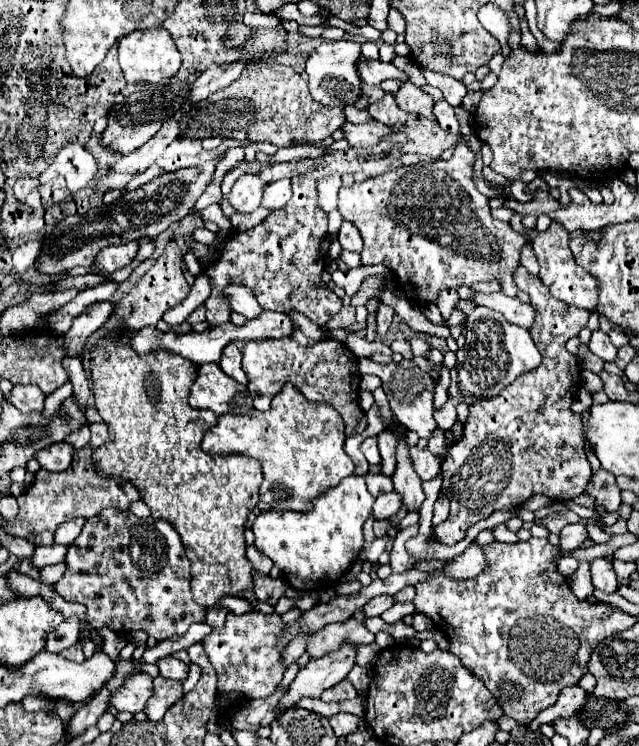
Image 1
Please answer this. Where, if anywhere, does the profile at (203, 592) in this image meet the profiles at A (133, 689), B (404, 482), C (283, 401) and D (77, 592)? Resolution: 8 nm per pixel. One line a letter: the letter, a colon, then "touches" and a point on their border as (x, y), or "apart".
A: apart
B: apart
C: touches (234, 454)
D: touches (186, 557)

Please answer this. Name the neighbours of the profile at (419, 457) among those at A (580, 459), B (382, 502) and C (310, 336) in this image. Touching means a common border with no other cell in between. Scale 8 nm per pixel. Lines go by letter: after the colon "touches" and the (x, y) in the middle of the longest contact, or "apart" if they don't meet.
A: touches (441, 465)
B: apart
C: apart

